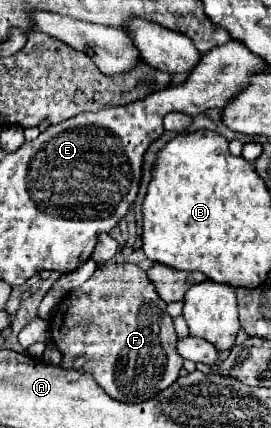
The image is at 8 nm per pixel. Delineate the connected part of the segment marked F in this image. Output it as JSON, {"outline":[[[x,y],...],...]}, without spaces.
{"outline":[[[104,263],[94,275],[70,291],[56,307],[50,319],[50,335],[62,353],[62,367],[90,373],[96,383],[114,399],[122,403],[142,403],[158,391],[170,387],[178,379],[184,359],[176,353],[176,333],[172,317],[166,313],[166,303],[156,293],[156,287],[134,263]]]}

